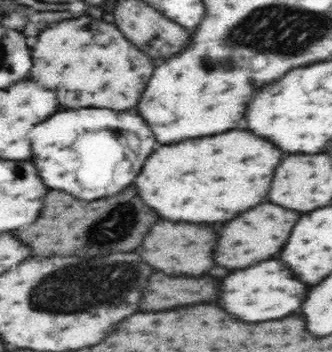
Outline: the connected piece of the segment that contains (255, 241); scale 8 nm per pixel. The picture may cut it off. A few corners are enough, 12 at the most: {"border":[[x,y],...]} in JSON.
{"border":[[262,204],[224,226],[226,268],[276,258],[300,212]]}

